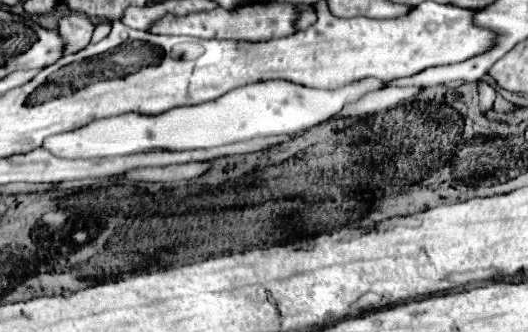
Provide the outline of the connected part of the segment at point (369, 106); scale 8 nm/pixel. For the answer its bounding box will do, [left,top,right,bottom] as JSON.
[335,87,419,117]

